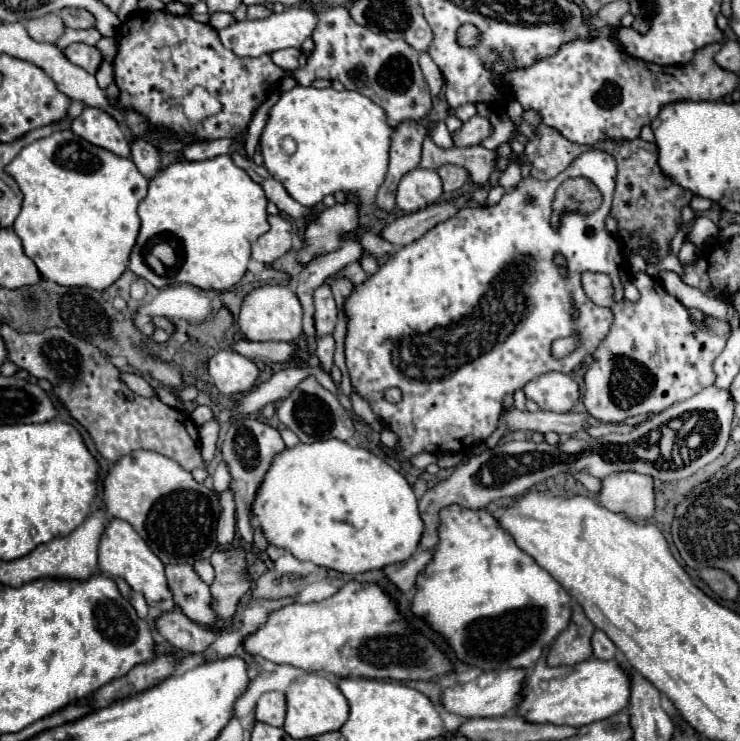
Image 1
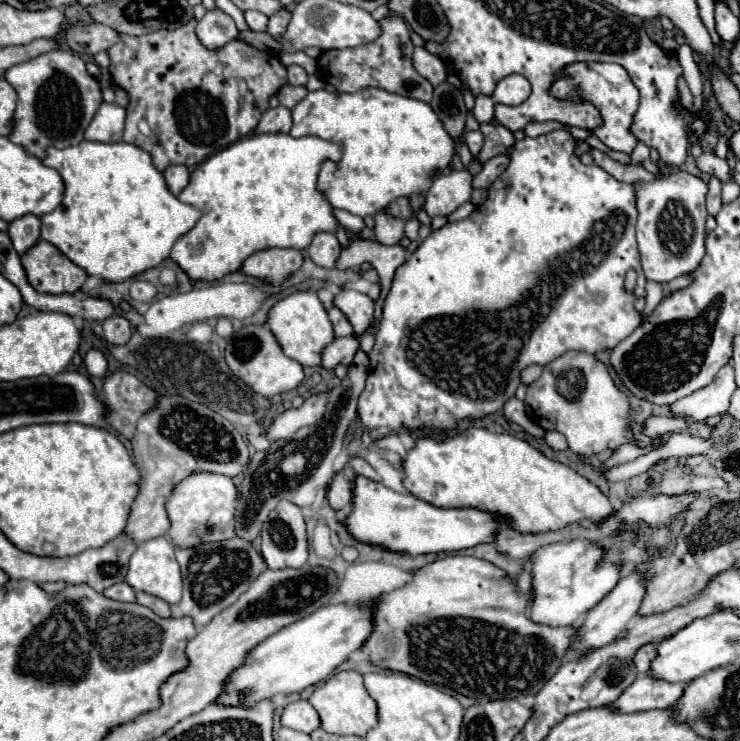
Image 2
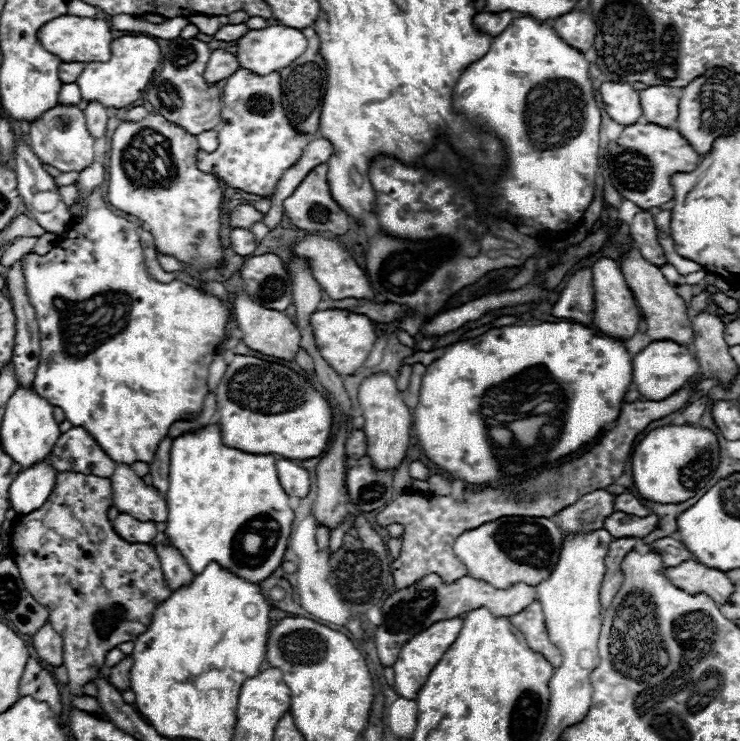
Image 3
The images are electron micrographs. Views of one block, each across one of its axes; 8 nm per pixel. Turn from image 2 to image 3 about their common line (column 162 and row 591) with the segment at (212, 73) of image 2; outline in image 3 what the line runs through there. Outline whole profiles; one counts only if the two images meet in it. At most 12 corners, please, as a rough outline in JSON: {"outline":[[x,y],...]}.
{"outline":[[64,472],[12,558],[62,636],[68,688],[168,600],[158,554]]}

